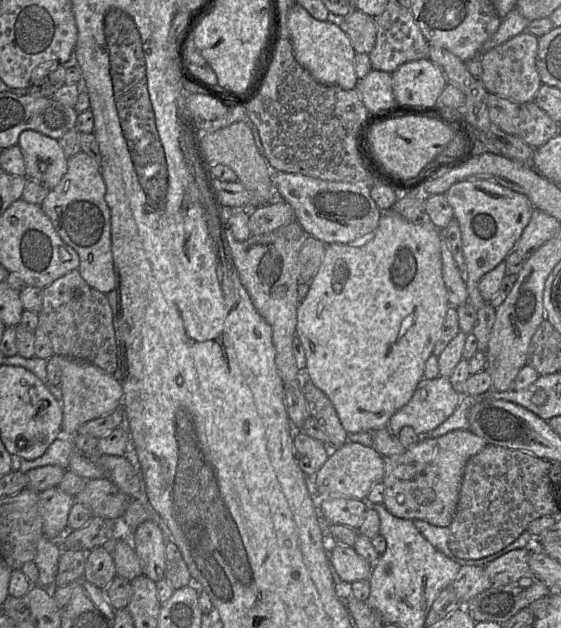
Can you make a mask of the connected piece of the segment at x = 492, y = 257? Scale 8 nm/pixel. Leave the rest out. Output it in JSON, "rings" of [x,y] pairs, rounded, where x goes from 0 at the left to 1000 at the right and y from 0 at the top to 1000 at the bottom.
{"rings":[[[870,287],[815,290],[795,304],[793,312],[822,366],[825,406],[834,435],[832,482],[852,495],[866,482],[852,460],[857,443],[893,416],[902,414],[916,398],[954,330],[938,311]]]}

